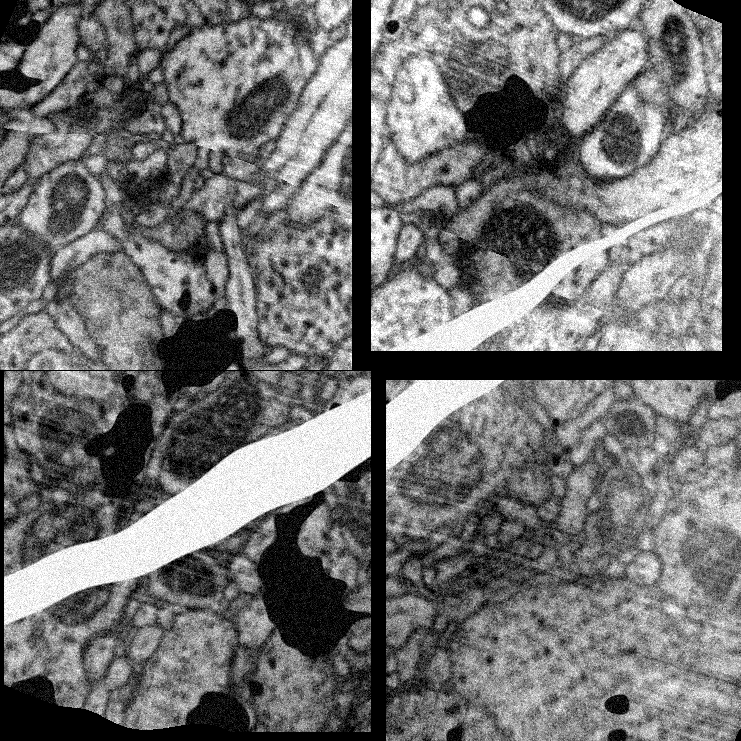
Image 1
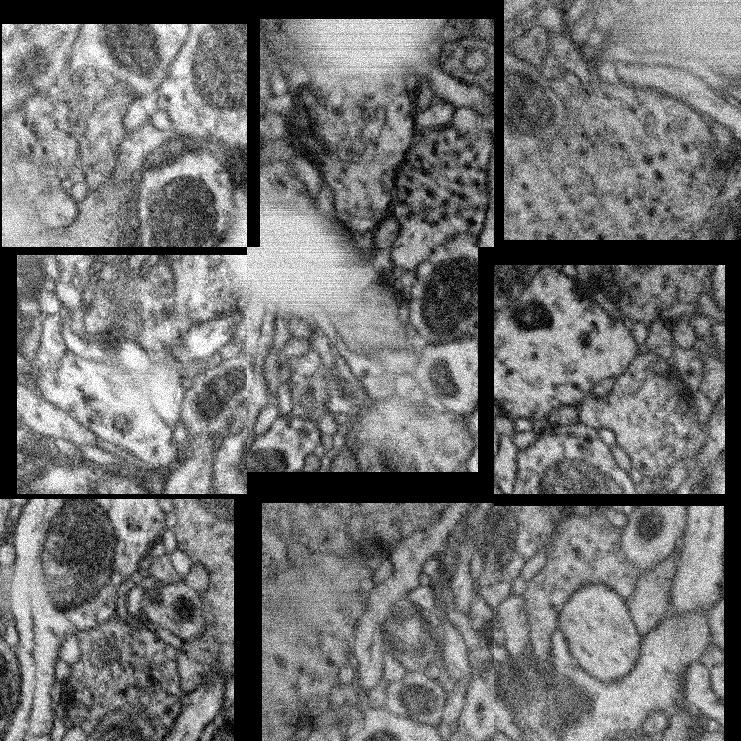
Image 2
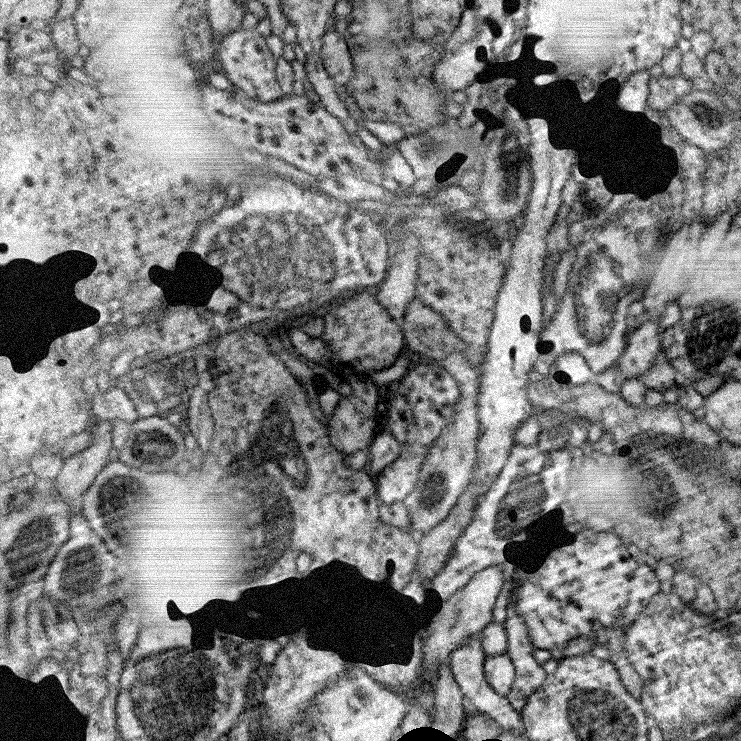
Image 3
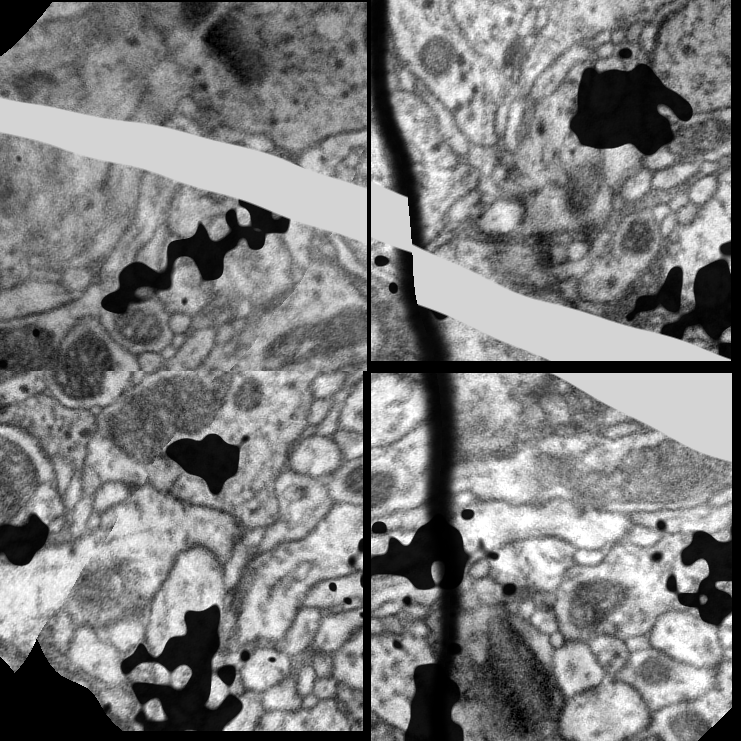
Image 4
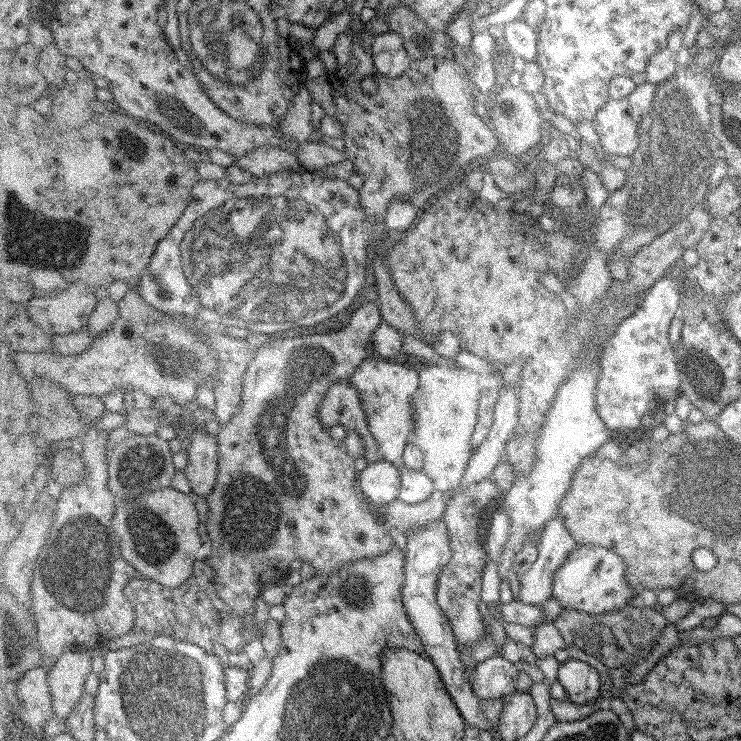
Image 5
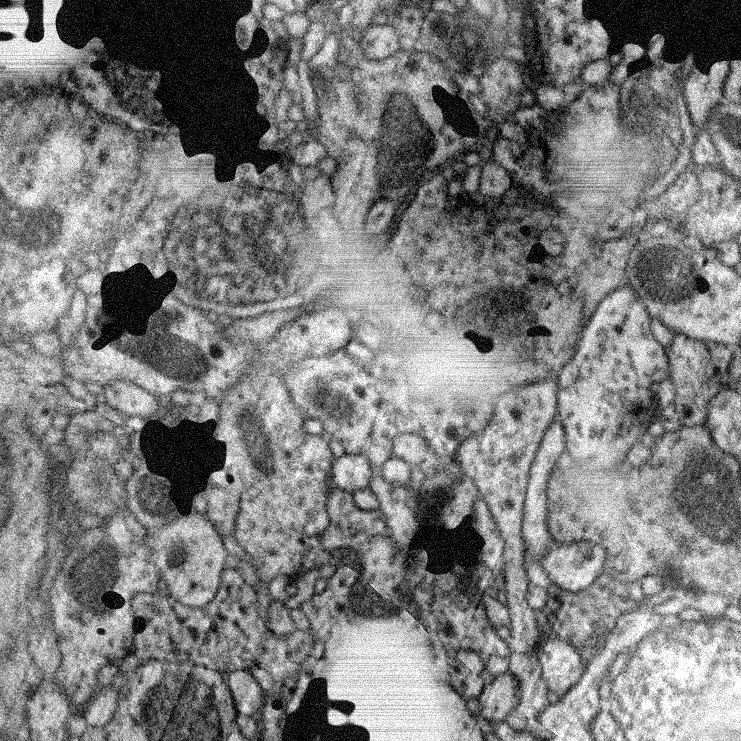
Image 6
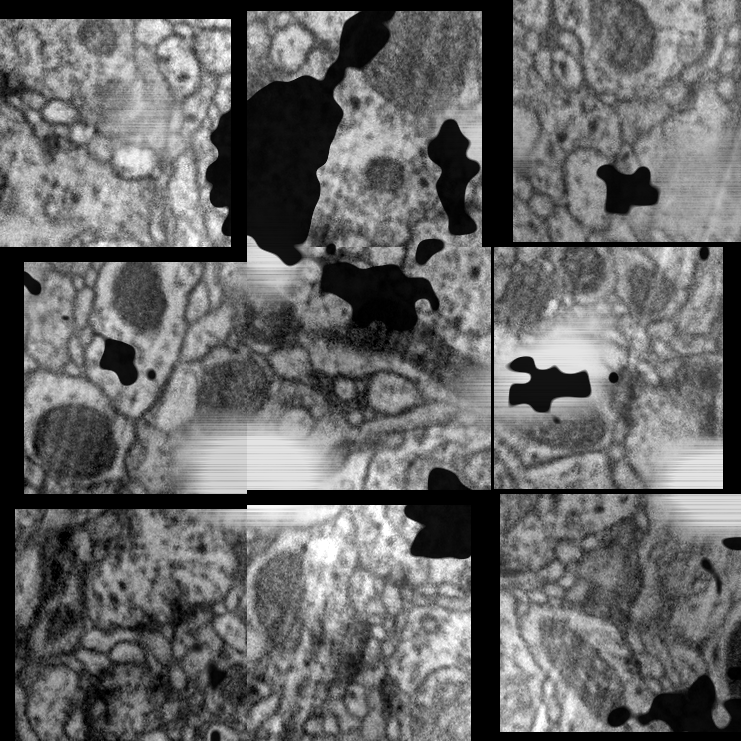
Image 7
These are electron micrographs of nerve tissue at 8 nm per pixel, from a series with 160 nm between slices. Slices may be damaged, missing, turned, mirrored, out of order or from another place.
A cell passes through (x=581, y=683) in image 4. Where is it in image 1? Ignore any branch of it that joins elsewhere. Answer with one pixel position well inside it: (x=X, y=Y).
(x=66, y=203)

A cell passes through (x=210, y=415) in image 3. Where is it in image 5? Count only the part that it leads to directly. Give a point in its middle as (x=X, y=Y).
(x=204, y=469)

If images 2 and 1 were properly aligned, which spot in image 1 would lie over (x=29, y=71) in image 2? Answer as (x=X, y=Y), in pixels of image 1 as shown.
(x=717, y=336)

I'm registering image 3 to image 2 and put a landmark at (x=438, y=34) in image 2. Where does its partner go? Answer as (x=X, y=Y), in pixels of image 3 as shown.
(x=426, y=262)

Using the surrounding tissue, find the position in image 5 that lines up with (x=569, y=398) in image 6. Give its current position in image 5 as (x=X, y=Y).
(x=589, y=411)

